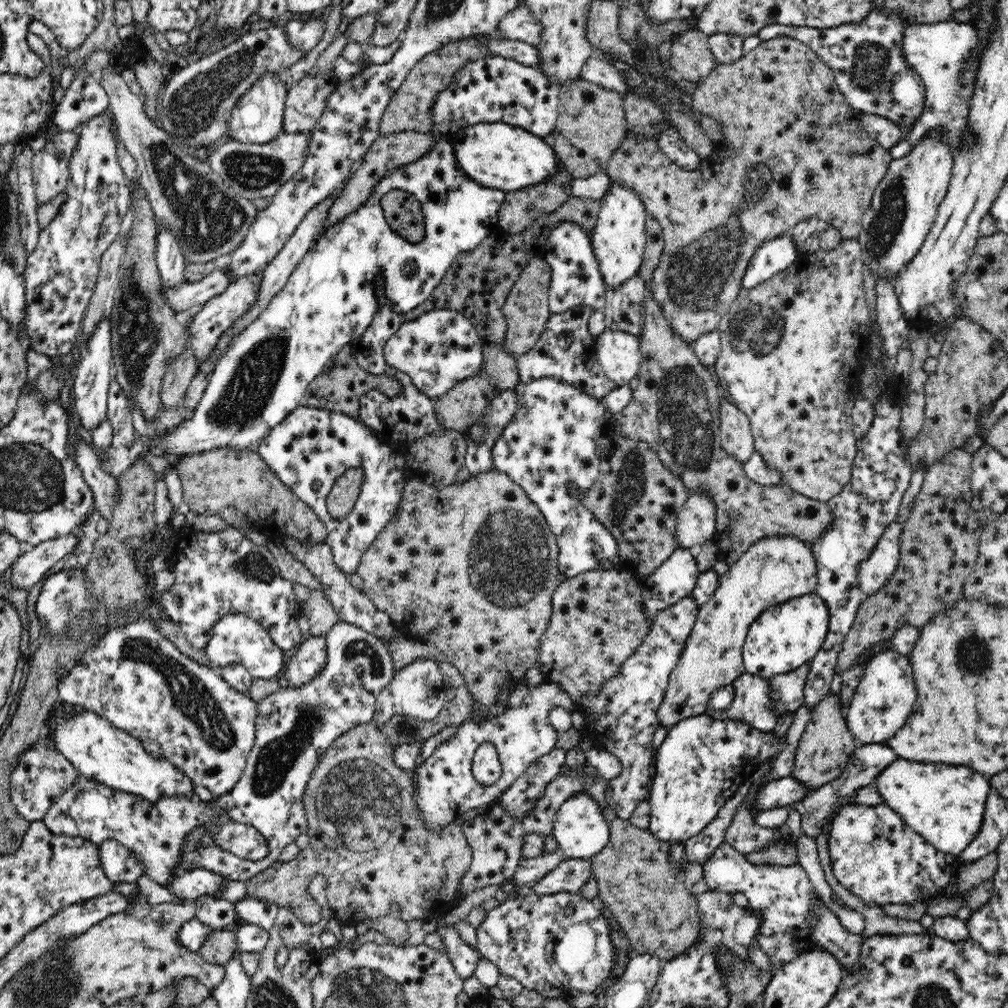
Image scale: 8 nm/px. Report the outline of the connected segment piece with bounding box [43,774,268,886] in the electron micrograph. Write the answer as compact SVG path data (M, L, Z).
M81 774L73 785L53 802L43 823L52 834L80 837L97 845L108 838L117 840L131 850L144 874L164 886L172 880L176 868L181 865L183 854L189 847L187 838L196 829L202 829L204 835L200 840L200 847L205 845L205 838L208 837L218 849L246 860L260 860L268 854L268 845L258 829L232 820L223 810L215 808L213 800L202 801L186 795L176 795L150 802L140 795L110 788Z

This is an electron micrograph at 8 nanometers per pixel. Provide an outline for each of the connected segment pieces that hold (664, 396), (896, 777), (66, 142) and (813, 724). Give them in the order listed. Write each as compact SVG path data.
M647 296L643 306L643 327L638 335L642 354L637 374L639 384L633 390L633 398L628 406L615 415L610 431L632 440L647 442L662 464L682 480L689 495L698 493L710 497L716 507L716 532L711 542L716 543L718 560L724 560L728 565L734 564L754 541L774 534L792 534L804 542L813 542L832 522L830 507L825 502L794 492L786 484L762 486L748 478L743 463L721 447L720 407L723 395L718 383L708 371L707 365L703 365L694 354L692 346L670 329L660 305L652 296Z
M900 758L883 770L876 777L875 783L884 804L895 810L912 830L921 834L934 848L957 856L981 831L986 799L992 792L988 777L966 766L922 764L922 762L906 762Z
M52 123L44 130L46 145L35 154L32 162L36 199L40 205L66 189L69 163L77 142L72 132L59 130L56 134L50 134L51 127Z
M830 694L818 702L811 712L810 722L795 751L794 770L790 772L792 778L796 779L800 785L804 785L806 789L804 798L838 778L851 761L852 753L859 746L849 731L844 716L844 712L840 710L840 699Z

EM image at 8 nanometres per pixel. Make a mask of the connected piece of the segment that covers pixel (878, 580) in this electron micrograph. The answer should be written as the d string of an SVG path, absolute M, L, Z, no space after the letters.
M897 518L887 526L875 549L859 568L859 589L867 596L875 595L891 581L900 560L900 541L904 522Z

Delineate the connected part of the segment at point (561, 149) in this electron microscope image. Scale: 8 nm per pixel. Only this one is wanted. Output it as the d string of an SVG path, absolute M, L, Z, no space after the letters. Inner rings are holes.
M578 78L562 83L559 97L557 122L549 142L557 159L564 162L574 179L606 172L610 158L628 134L624 95Z

